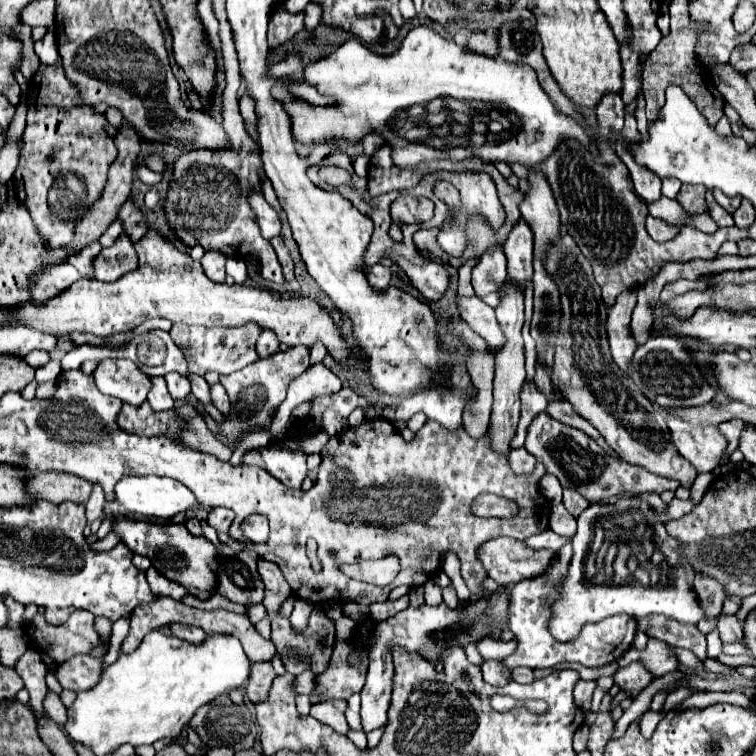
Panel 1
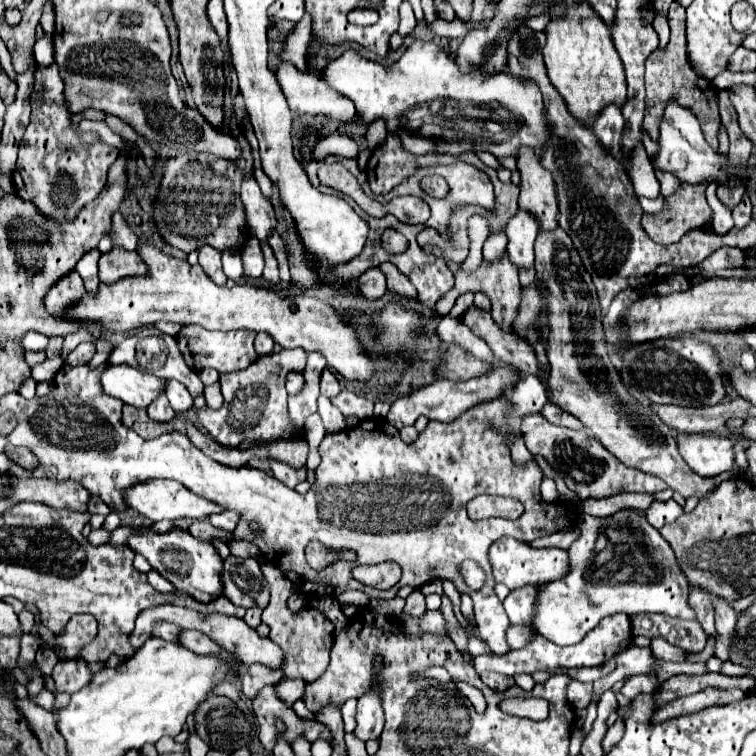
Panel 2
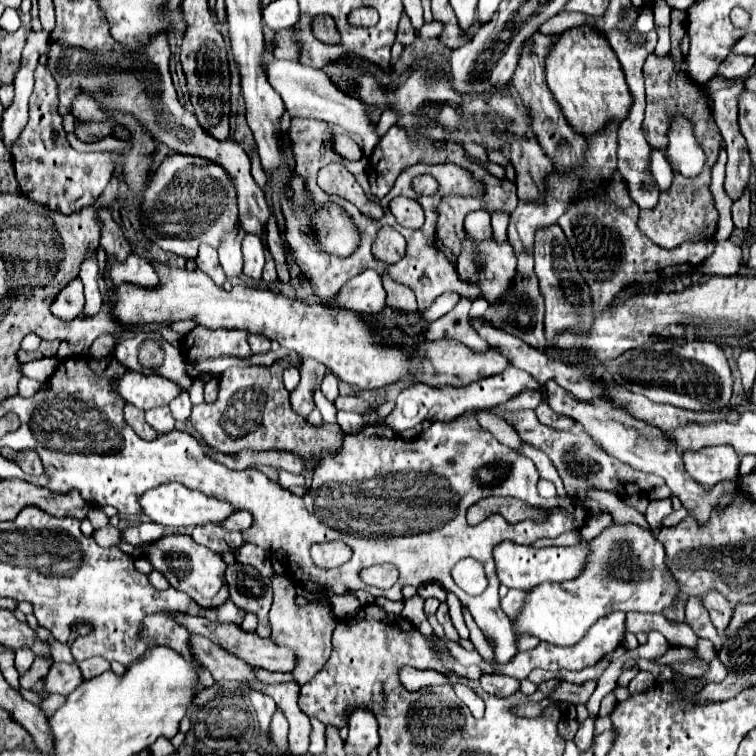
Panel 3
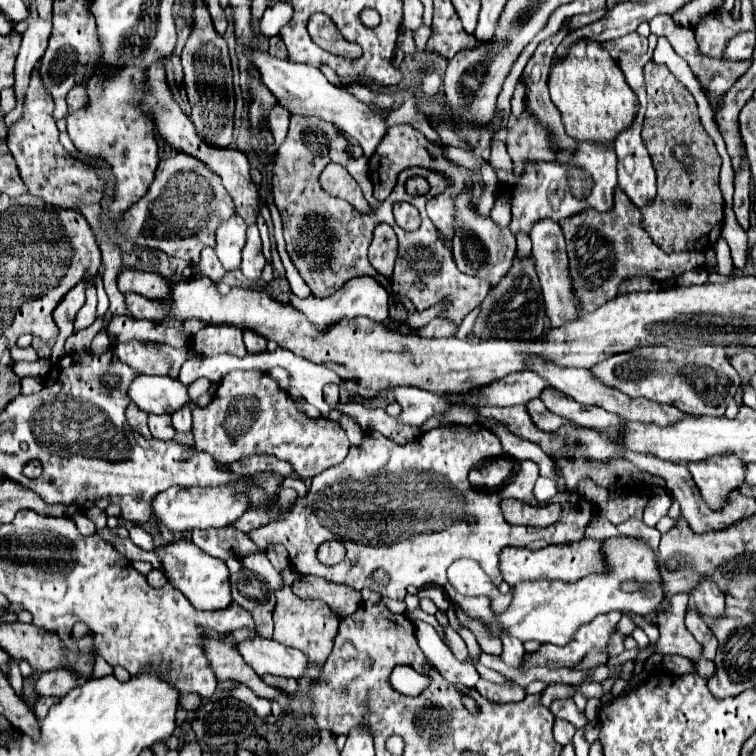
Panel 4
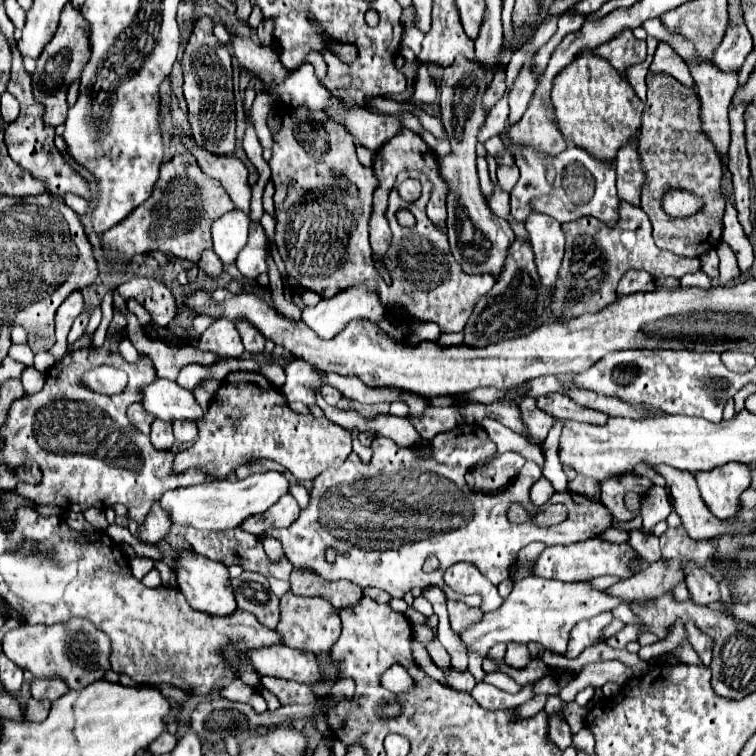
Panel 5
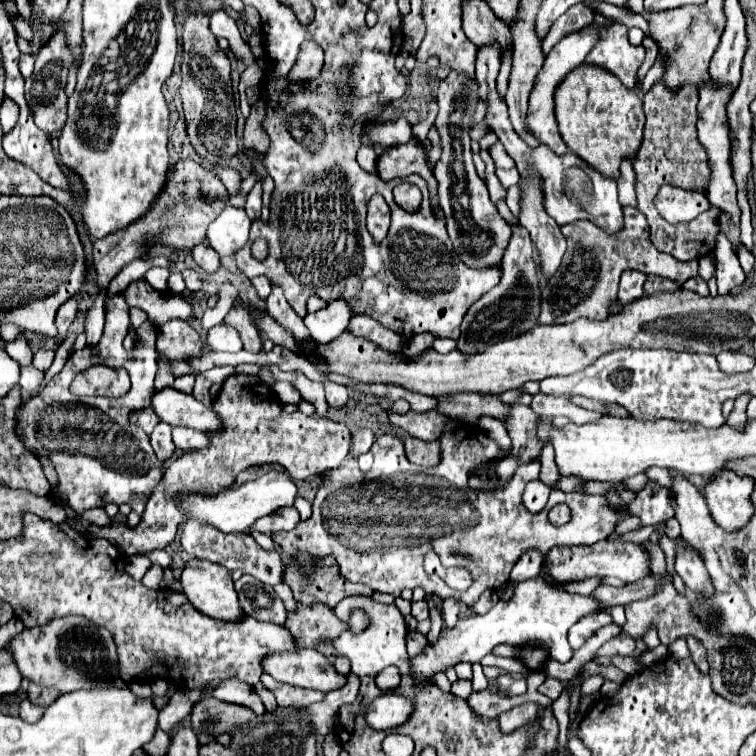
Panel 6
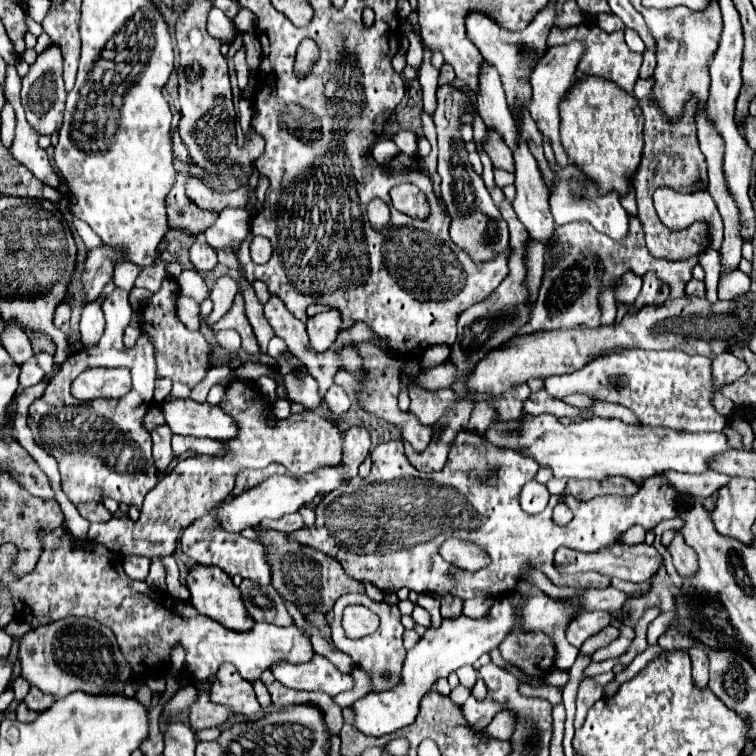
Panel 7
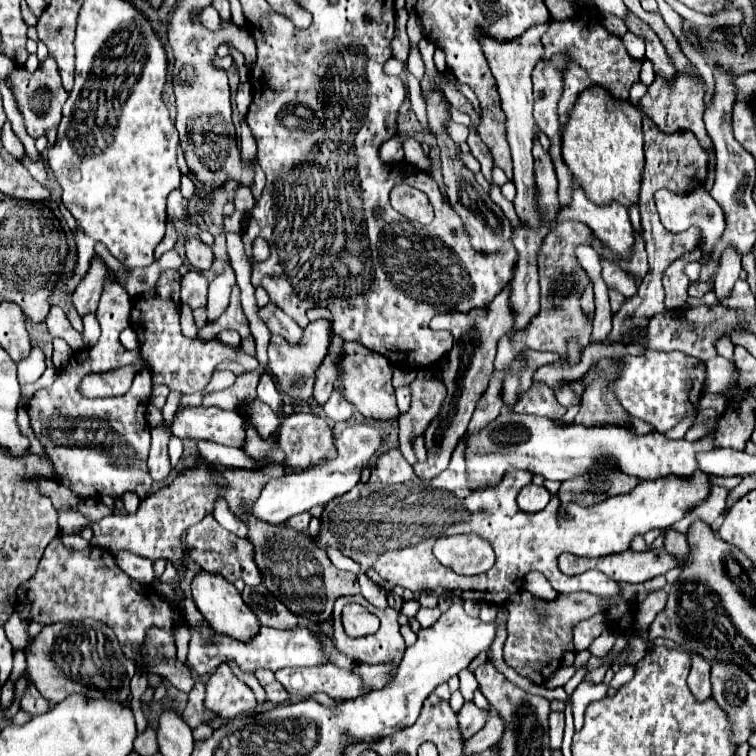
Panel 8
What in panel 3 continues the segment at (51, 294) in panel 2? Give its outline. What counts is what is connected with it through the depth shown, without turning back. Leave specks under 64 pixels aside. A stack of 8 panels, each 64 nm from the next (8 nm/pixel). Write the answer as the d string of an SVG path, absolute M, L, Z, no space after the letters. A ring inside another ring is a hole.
M74 278L72 282L68 282L62 292L58 292L56 300L52 302L50 312L54 316L60 316L64 320L72 320L76 318L80 312L84 310L84 290L82 290L82 280Z

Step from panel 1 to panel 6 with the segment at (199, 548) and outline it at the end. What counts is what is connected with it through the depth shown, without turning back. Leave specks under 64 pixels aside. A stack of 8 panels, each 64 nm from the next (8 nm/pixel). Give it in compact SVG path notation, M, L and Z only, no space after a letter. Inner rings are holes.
M194 558L184 566L182 576L180 576L180 584L182 584L186 598L190 600L190 604L198 612L212 616L212 618L218 618L218 620L226 620L226 622L234 622L242 616L242 608L238 604L238 594L232 584L232 576L226 568L220 568L220 564L212 564L208 560Z

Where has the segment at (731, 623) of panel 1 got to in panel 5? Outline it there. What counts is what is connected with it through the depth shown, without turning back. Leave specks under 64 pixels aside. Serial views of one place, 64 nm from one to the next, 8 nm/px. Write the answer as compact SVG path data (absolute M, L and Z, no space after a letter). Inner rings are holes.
M688 564L686 566L686 586L690 590L692 602L698 606L712 606L720 604L720 588L718 582L712 578L712 574L704 572L702 568Z

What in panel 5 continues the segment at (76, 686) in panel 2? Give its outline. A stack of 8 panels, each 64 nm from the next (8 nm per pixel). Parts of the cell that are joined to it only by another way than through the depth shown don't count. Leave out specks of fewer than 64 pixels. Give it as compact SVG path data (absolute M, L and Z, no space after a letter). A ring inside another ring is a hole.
M58 676L54 678L48 678L48 680L34 680L30 684L30 690L32 690L32 696L36 700L42 700L42 698L48 698L48 700L56 700L60 696L64 696L70 688L64 684L64 680L60 680Z

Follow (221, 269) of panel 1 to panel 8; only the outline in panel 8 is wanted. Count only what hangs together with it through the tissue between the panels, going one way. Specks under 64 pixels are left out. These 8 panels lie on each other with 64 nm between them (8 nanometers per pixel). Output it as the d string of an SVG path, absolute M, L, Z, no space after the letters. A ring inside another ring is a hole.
M192 238L186 242L186 258L190 260L190 264L200 270L200 272L206 272L212 268L212 262L214 262L214 254L212 254L212 248L206 246L200 238Z

